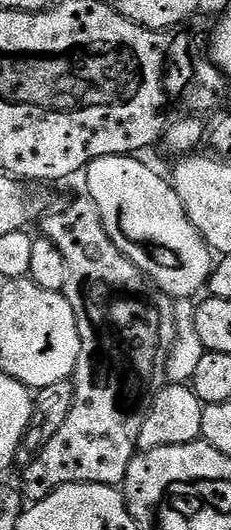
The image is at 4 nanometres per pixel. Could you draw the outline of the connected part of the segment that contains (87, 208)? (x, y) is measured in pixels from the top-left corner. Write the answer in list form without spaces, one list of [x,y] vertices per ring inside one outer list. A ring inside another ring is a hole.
[[[82,195],[79,201],[74,201],[71,205],[66,205],[63,209],[58,209],[55,213],[47,212],[41,218],[40,229],[41,236],[46,237],[52,243],[56,243],[56,247],[60,247],[60,255],[64,255],[64,263],[68,267],[68,279],[66,280],[65,294],[68,303],[72,303],[72,311],[76,315],[76,323],[78,324],[78,334],[80,335],[80,355],[78,356],[78,365],[74,368],[74,402],[72,403],[72,411],[68,411],[68,419],[64,419],[60,431],[56,431],[56,435],[52,435],[52,439],[30,460],[29,465],[21,470],[22,485],[20,484],[20,492],[27,502],[33,503],[42,501],[54,489],[58,489],[62,485],[71,485],[72,483],[96,483],[97,485],[113,485],[121,486],[126,480],[126,472],[132,463],[134,454],[139,452],[138,436],[140,435],[140,427],[144,427],[144,419],[148,415],[148,411],[154,402],[154,394],[160,388],[160,382],[164,377],[163,357],[170,352],[174,336],[176,335],[176,319],[174,318],[175,298],[168,296],[163,289],[159,289],[145,273],[140,272],[132,263],[132,259],[128,259],[120,251],[120,247],[116,247],[112,243],[112,239],[108,235],[108,231],[102,226],[100,219],[100,211],[94,206],[89,196]]]

